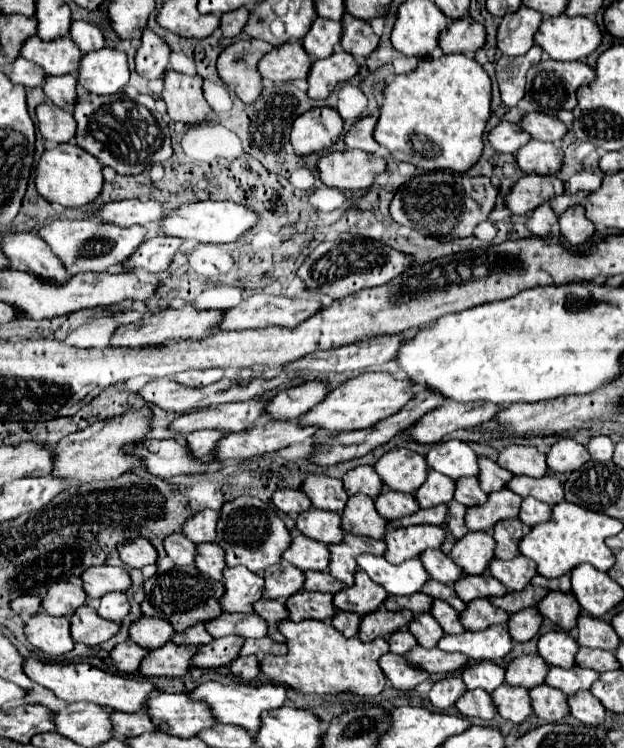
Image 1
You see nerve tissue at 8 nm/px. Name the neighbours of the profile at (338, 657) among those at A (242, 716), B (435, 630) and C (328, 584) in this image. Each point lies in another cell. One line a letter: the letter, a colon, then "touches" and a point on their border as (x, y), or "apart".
A: touches (278, 683)
B: apart
C: apart

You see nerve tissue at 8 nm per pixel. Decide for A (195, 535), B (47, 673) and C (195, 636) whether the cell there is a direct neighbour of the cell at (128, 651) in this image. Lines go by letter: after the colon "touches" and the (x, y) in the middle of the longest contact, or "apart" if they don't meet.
A: apart
B: touches (124, 674)
C: apart

